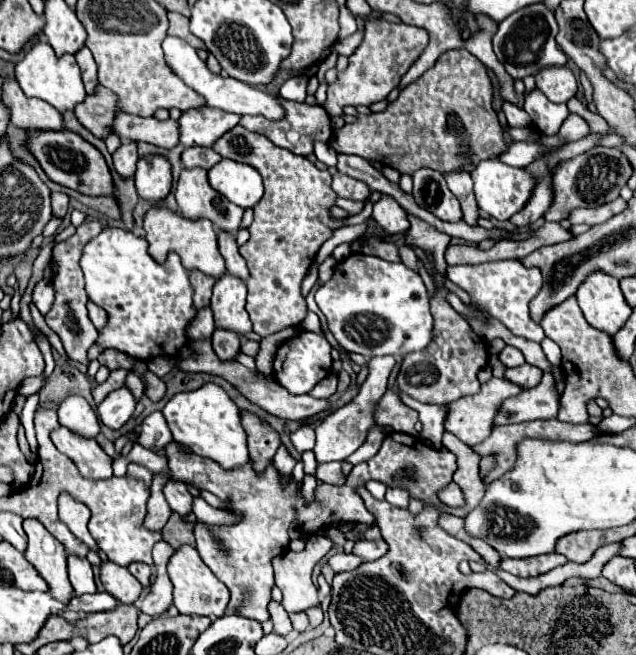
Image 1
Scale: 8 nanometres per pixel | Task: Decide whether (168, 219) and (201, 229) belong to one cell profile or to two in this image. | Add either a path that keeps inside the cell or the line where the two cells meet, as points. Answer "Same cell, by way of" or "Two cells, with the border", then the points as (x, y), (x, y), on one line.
Same cell, by way of (182, 231)

